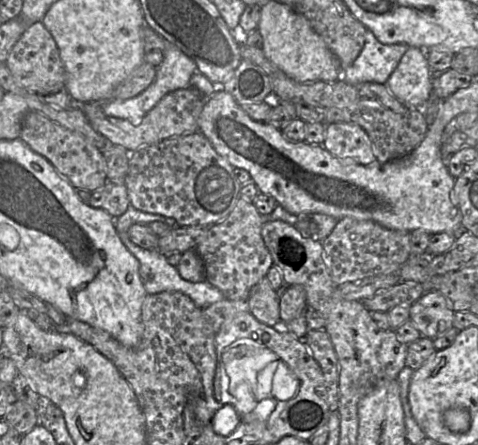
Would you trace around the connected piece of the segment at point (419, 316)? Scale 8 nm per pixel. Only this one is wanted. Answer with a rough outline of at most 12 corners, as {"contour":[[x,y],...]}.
{"contour":[[437,290],[410,305],[423,337],[453,327],[454,310]]}

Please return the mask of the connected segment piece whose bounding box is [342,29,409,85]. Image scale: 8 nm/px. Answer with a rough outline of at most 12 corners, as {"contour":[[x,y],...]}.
{"contour":[[367,29],[355,61],[343,69],[352,85],[385,84],[408,47],[383,44]]}

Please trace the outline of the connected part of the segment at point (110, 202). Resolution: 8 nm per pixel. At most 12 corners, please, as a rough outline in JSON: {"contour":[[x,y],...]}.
{"contour":[[124,182],[92,192],[90,206],[114,219],[130,206]]}

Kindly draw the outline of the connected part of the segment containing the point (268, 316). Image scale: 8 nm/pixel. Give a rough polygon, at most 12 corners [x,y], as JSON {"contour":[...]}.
{"contour":[[267,276],[251,290],[251,314],[274,326],[280,298]]}

